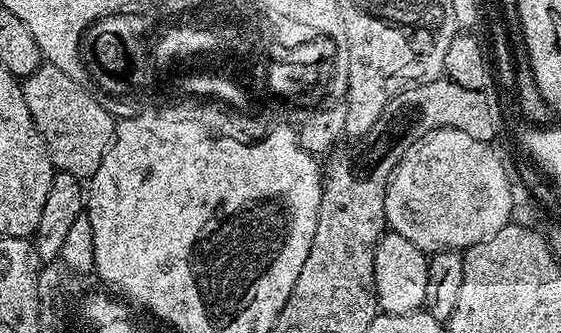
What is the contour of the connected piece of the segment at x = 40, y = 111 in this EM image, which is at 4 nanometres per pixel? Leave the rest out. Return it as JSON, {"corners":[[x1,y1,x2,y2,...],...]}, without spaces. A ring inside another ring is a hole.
{"corners":[[42,64,31,76,23,79,22,85,26,108,30,108,30,116,44,138,53,167,61,174,72,174,77,180,91,179,112,144,112,113,98,104,98,100,94,100,80,82,70,80,62,68,51,64]]}

